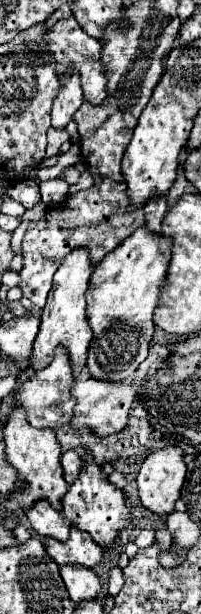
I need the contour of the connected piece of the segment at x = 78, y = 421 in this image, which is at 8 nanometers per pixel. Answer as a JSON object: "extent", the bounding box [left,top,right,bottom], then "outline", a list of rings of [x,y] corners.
{"extent":[71,376,143,436],"outline":[[[91,376],[87,380],[77,380],[73,384],[73,390],[71,390],[71,394],[77,398],[71,426],[73,428],[89,428],[99,436],[109,436],[113,432],[119,432],[121,428],[125,428],[129,408],[131,408],[133,400],[137,400],[141,390],[143,390],[143,382],[141,384],[135,384],[135,382],[131,382],[131,384],[101,382],[99,378],[91,378]]]}

